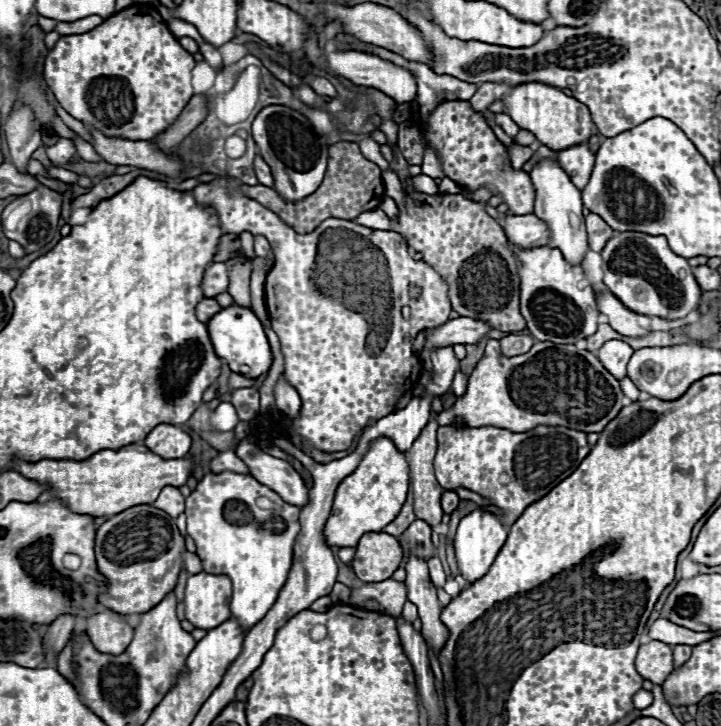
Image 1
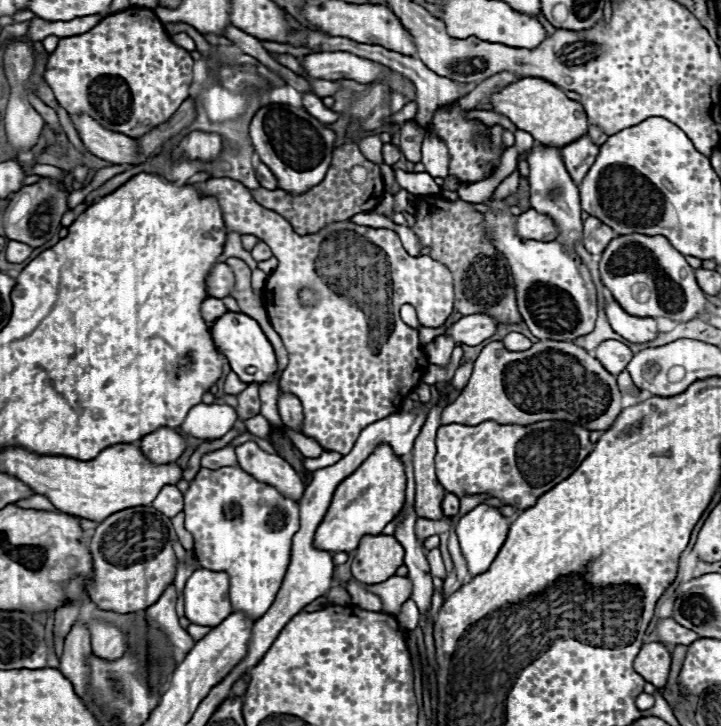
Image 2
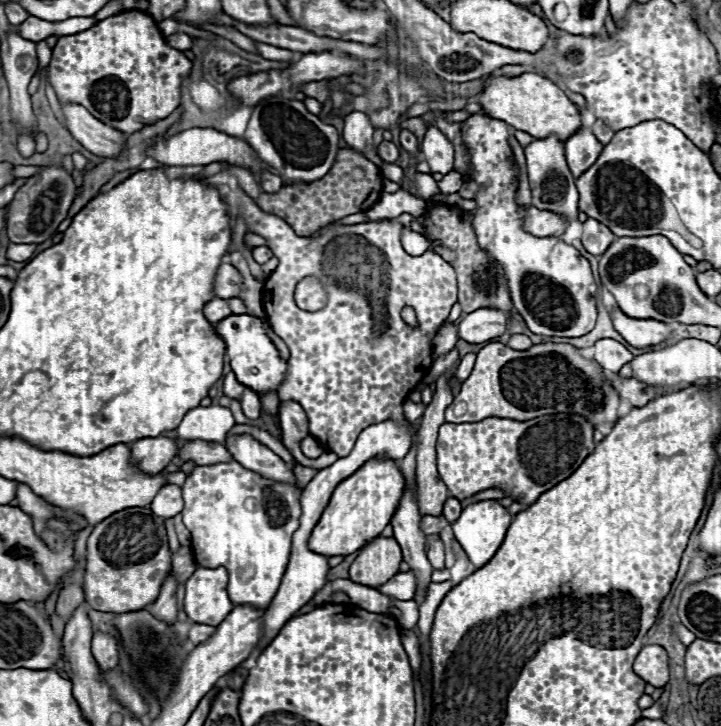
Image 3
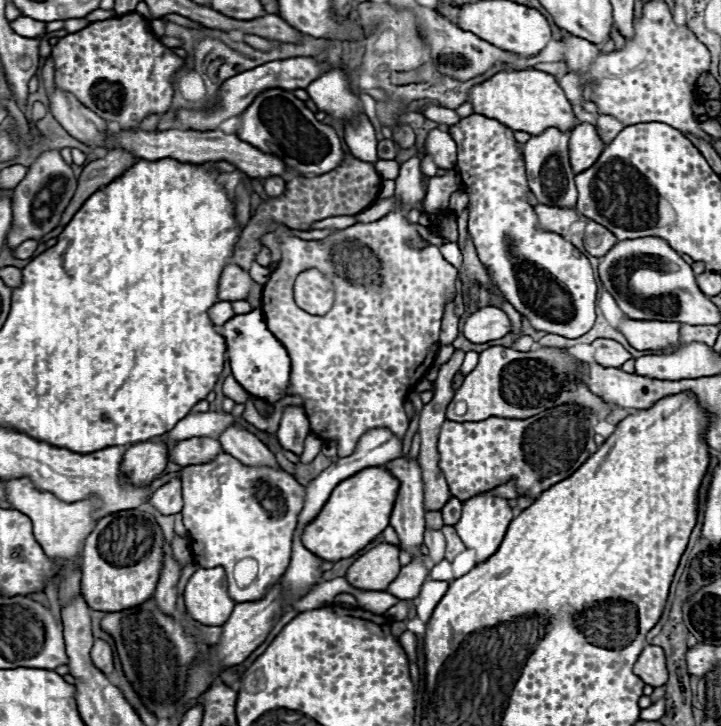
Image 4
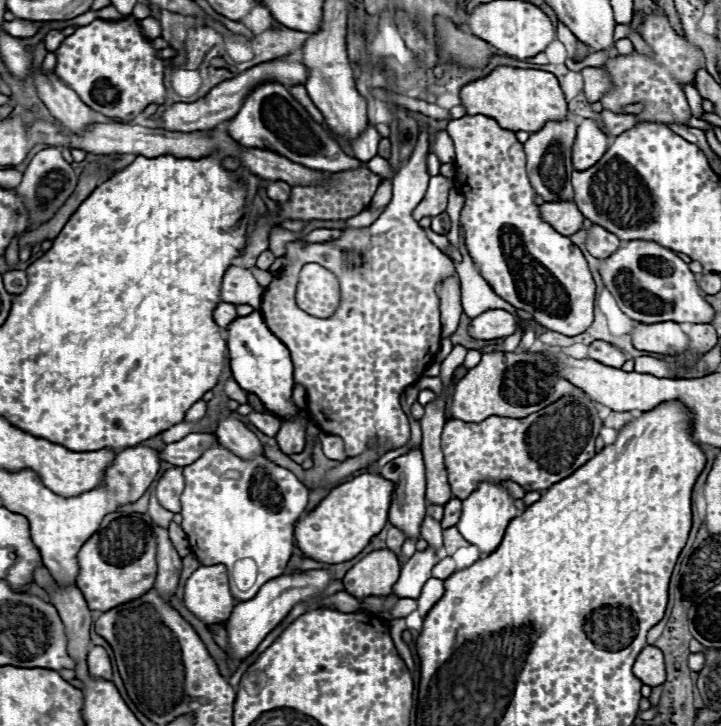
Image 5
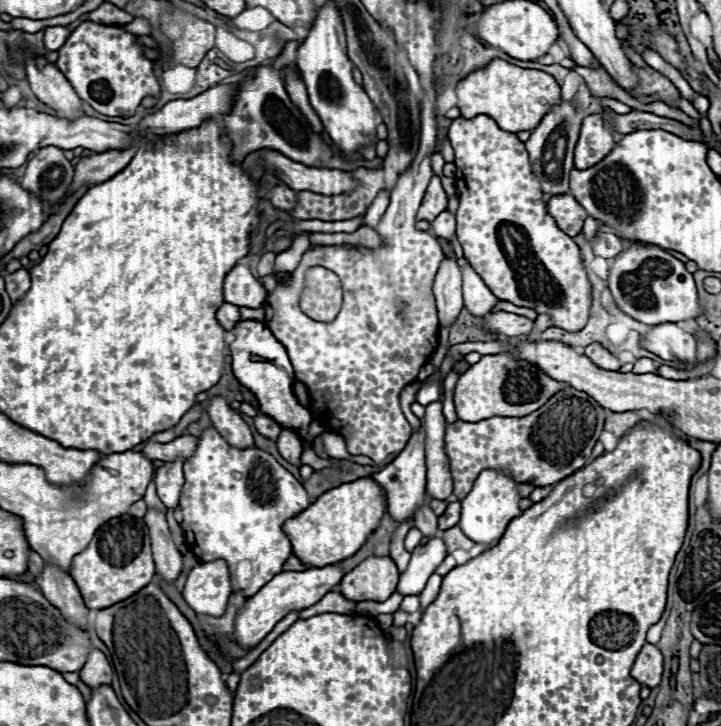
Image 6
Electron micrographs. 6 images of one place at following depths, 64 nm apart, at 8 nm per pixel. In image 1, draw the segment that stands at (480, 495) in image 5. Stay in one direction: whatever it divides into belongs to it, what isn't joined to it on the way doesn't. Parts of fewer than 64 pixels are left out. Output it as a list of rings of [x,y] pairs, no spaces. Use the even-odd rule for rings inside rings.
[[[474,510],[470,512],[468,516],[464,516],[458,524],[458,530],[456,530],[456,538],[454,538],[454,550],[456,550],[456,566],[458,566],[458,572],[472,584],[476,580],[480,580],[490,564],[494,562],[496,554],[500,552],[500,548],[504,546],[506,542],[506,530],[504,526],[500,524],[500,520],[490,514],[490,512],[484,512],[484,510]]]

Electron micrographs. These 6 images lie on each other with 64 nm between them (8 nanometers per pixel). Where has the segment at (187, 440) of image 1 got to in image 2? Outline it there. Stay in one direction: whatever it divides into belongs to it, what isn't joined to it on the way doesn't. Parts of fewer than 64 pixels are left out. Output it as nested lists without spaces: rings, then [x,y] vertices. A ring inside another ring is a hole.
[[[162,426],[152,434],[146,434],[140,440],[140,446],[142,446],[142,452],[154,464],[168,464],[168,462],[176,462],[186,450],[186,436],[176,428]]]

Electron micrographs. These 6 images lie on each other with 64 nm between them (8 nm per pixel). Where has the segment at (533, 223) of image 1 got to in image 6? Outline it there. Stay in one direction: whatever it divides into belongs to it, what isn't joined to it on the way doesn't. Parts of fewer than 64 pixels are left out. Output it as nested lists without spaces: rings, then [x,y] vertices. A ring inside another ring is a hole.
[[[562,194],[562,196],[554,196],[548,200],[548,214],[554,218],[556,226],[568,234],[568,236],[576,236],[582,230],[586,212],[584,208],[570,196],[570,194]]]

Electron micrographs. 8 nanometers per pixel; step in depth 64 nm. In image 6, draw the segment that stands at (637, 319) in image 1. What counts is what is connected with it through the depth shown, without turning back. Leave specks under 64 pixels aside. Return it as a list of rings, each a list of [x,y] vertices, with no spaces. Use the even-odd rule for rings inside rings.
[[[664,322],[642,334],[642,346],[664,360],[696,364],[696,340],[674,322]]]

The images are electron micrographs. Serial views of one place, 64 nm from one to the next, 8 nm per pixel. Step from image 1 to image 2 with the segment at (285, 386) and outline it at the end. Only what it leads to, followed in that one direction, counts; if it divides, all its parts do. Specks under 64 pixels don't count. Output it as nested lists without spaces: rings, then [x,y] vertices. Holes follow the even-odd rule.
[[[280,392],[278,396],[278,410],[280,410],[280,418],[284,422],[286,428],[300,432],[300,424],[302,424],[302,404],[294,394],[288,392]]]

